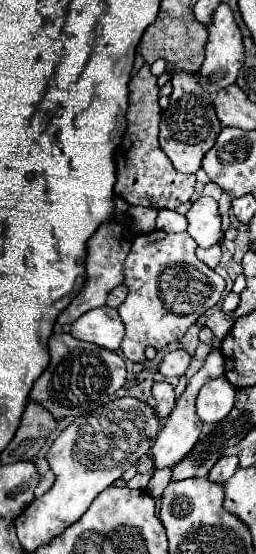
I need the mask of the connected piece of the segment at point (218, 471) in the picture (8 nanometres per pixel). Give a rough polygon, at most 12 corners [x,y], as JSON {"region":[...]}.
{"region":[[221,457],[209,471],[213,483],[227,483],[239,467],[237,457]]}

